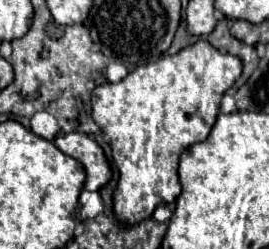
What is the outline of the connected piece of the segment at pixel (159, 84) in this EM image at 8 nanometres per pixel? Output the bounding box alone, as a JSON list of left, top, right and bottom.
[93,39,243,223]

